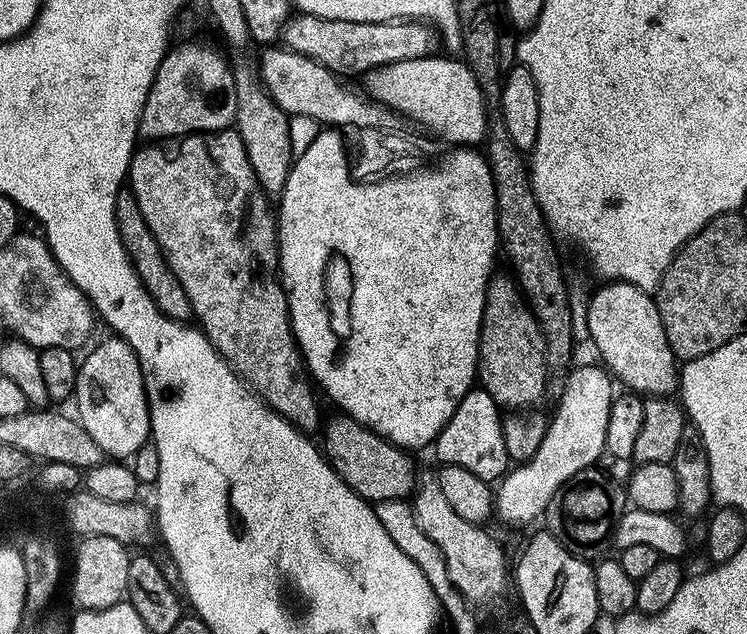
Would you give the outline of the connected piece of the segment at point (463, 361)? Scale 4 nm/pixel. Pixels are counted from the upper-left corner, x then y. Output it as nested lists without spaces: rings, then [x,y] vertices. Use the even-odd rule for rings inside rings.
[[[320,130],[320,131],[317,131],[317,132],[316,132],[316,137],[315,137],[315,138],[314,138],[314,142],[310,142],[310,146],[306,146],[306,150],[305,150],[305,151],[304,151],[304,152],[303,152],[303,154],[301,154],[301,156],[298,156],[298,157],[295,157],[295,159],[293,159],[293,162],[292,162],[292,169],[291,169],[291,170],[290,170],[290,174],[289,174],[289,175],[288,175],[288,177],[287,177],[287,178],[286,178],[286,186],[285,186],[285,187],[284,187],[284,190],[283,190],[283,192],[281,192],[281,193],[280,193],[280,195],[279,195],[279,197],[278,197],[278,203],[280,203],[280,208],[279,208],[279,204],[278,204],[278,243],[279,243],[279,245],[280,245],[280,266],[279,266],[279,269],[278,269],[278,271],[279,271],[279,273],[280,273],[280,275],[281,275],[281,277],[282,277],[282,283],[283,283],[283,285],[284,285],[284,290],[285,290],[285,292],[287,292],[287,293],[288,293],[288,312],[289,312],[289,314],[290,314],[290,315],[291,315],[291,316],[292,316],[292,333],[294,333],[294,334],[295,334],[295,335],[296,335],[296,342],[297,342],[297,344],[299,344],[299,346],[300,346],[300,354],[301,354],[301,356],[303,356],[303,358],[304,358],[304,362],[305,362],[305,365],[306,365],[306,368],[307,368],[307,371],[308,371],[308,372],[309,372],[309,373],[310,373],[310,376],[311,376],[311,379],[312,379],[312,380],[313,380],[313,381],[315,381],[315,383],[316,383],[316,384],[317,384],[317,385],[319,385],[319,387],[320,387],[320,384],[321,384],[321,386],[322,386],[322,387],[324,387],[324,392],[325,392],[325,394],[326,394],[326,395],[328,395],[328,396],[329,396],[329,398],[330,398],[330,399],[332,399],[332,400],[333,400],[333,402],[334,402],[334,403],[336,403],[336,404],[337,404],[337,406],[338,406],[338,407],[340,407],[340,408],[337,408],[337,409],[339,409],[339,411],[340,411],[340,412],[341,412],[341,413],[343,413],[343,415],[346,415],[346,416],[353,416],[353,417],[354,417],[354,418],[355,418],[355,420],[356,420],[356,421],[357,421],[357,422],[358,422],[358,423],[360,423],[360,424],[365,424],[365,425],[366,425],[366,426],[367,426],[367,428],[369,428],[369,429],[370,429],[370,431],[372,431],[372,432],[377,432],[377,434],[379,434],[379,435],[380,435],[380,436],[383,436],[383,437],[384,437],[384,439],[385,439],[385,440],[388,440],[388,441],[390,441],[390,442],[391,442],[391,444],[394,444],[394,445],[396,445],[396,447],[398,447],[398,448],[403,448],[403,449],[405,449],[405,450],[413,450],[413,449],[412,449],[412,448],[424,448],[424,447],[426,447],[426,446],[427,446],[427,444],[428,444],[428,447],[429,447],[429,445],[431,445],[431,444],[432,444],[432,443],[433,443],[433,441],[435,441],[435,438],[436,438],[436,436],[437,436],[437,434],[439,434],[439,432],[440,432],[440,431],[441,431],[441,430],[442,430],[442,429],[443,429],[443,428],[444,428],[444,427],[445,427],[445,426],[446,426],[446,422],[450,422],[450,418],[451,418],[451,417],[452,417],[452,415],[453,415],[453,414],[454,414],[454,410],[458,410],[458,406],[459,406],[459,405],[460,405],[460,403],[461,403],[461,402],[462,402],[462,398],[466,398],[466,394],[467,394],[467,393],[468,393],[468,392],[470,392],[470,391],[472,391],[472,389],[473,389],[473,387],[474,387],[474,385],[475,385],[475,384],[476,384],[476,383],[477,383],[477,380],[478,380],[478,369],[479,369],[479,367],[480,367],[480,331],[481,331],[481,330],[482,330],[482,318],[483,318],[483,317],[484,317],[484,307],[485,307],[485,306],[486,306],[486,290],[487,290],[487,289],[488,289],[488,282],[489,282],[489,280],[491,280],[491,279],[492,279],[492,277],[493,277],[493,275],[494,275],[494,269],[492,269],[492,267],[494,267],[494,266],[495,266],[495,264],[496,264],[496,252],[497,252],[497,256],[498,256],[498,249],[499,249],[499,248],[500,248],[500,247],[501,247],[501,243],[500,243],[500,232],[499,232],[499,231],[498,231],[498,230],[497,230],[497,228],[496,228],[496,187],[495,187],[495,186],[494,186],[494,182],[493,182],[493,181],[492,181],[492,171],[491,171],[491,170],[490,170],[490,166],[489,166],[489,165],[488,165],[488,162],[487,162],[487,159],[485,159],[485,157],[484,157],[484,156],[483,156],[483,155],[481,155],[481,153],[480,153],[480,156],[479,156],[479,154],[478,154],[478,153],[476,153],[476,151],[477,151],[477,149],[476,149],[476,148],[475,148],[475,147],[472,147],[472,146],[460,146],[460,147],[457,147],[457,148],[456,148],[456,149],[455,149],[455,150],[452,150],[452,151],[449,151],[449,152],[452,152],[452,153],[450,153],[450,154],[449,154],[449,156],[448,156],[448,157],[446,157],[446,158],[445,158],[445,160],[444,160],[444,161],[442,161],[442,162],[441,162],[441,164],[440,164],[440,165],[438,165],[438,166],[437,166],[437,168],[424,168],[424,169],[422,169],[422,168],[423,168],[423,167],[421,167],[421,168],[420,168],[420,169],[419,169],[419,170],[413,170],[413,171],[411,171],[411,172],[409,172],[409,173],[407,173],[407,174],[393,174],[393,175],[391,175],[391,176],[389,176],[389,177],[387,177],[387,178],[381,178],[381,179],[379,179],[379,180],[377,180],[377,181],[375,181],[375,182],[361,182],[361,181],[359,181],[359,180],[357,180],[357,179],[355,179],[355,178],[354,178],[354,172],[353,172],[353,169],[352,169],[352,168],[351,168],[351,167],[350,167],[350,152],[349,152],[349,149],[348,149],[348,152],[347,152],[347,150],[346,150],[346,149],[344,149],[344,140],[343,140],[343,138],[342,138],[342,137],[340,137],[340,136],[339,136],[339,134],[338,134],[338,133],[336,133],[336,132],[339,132],[339,131],[336,131],[336,130]]]

